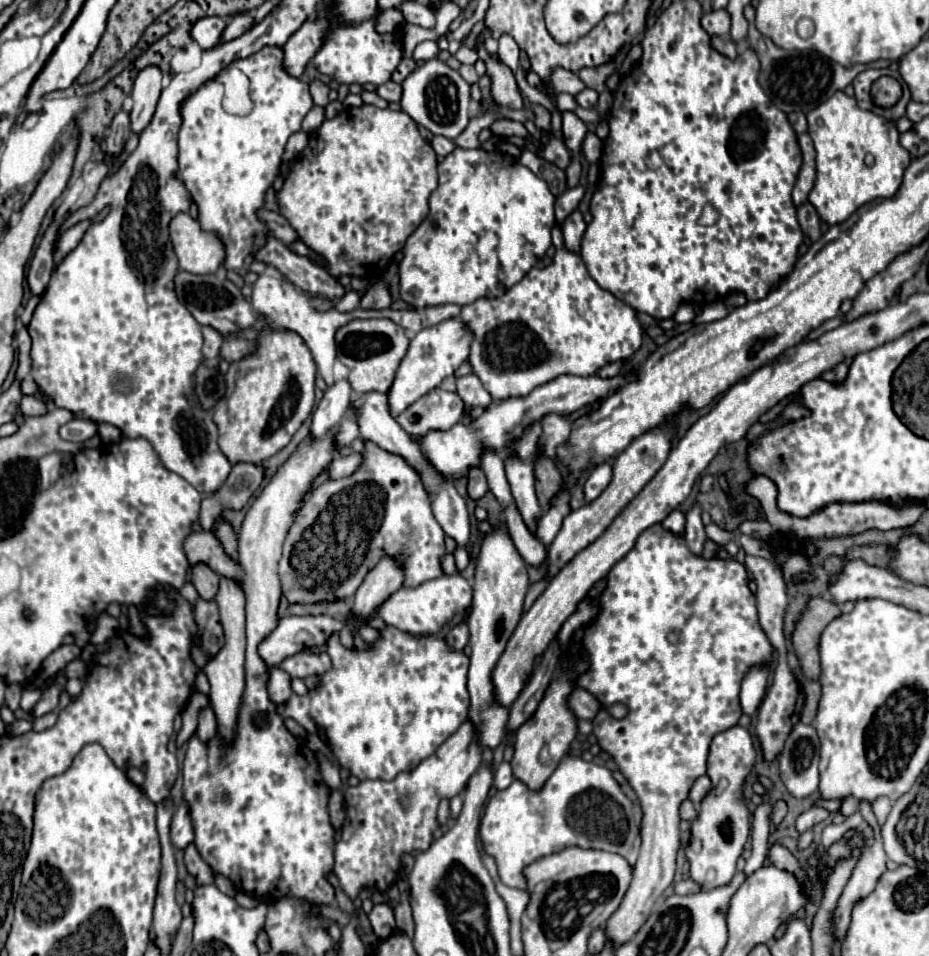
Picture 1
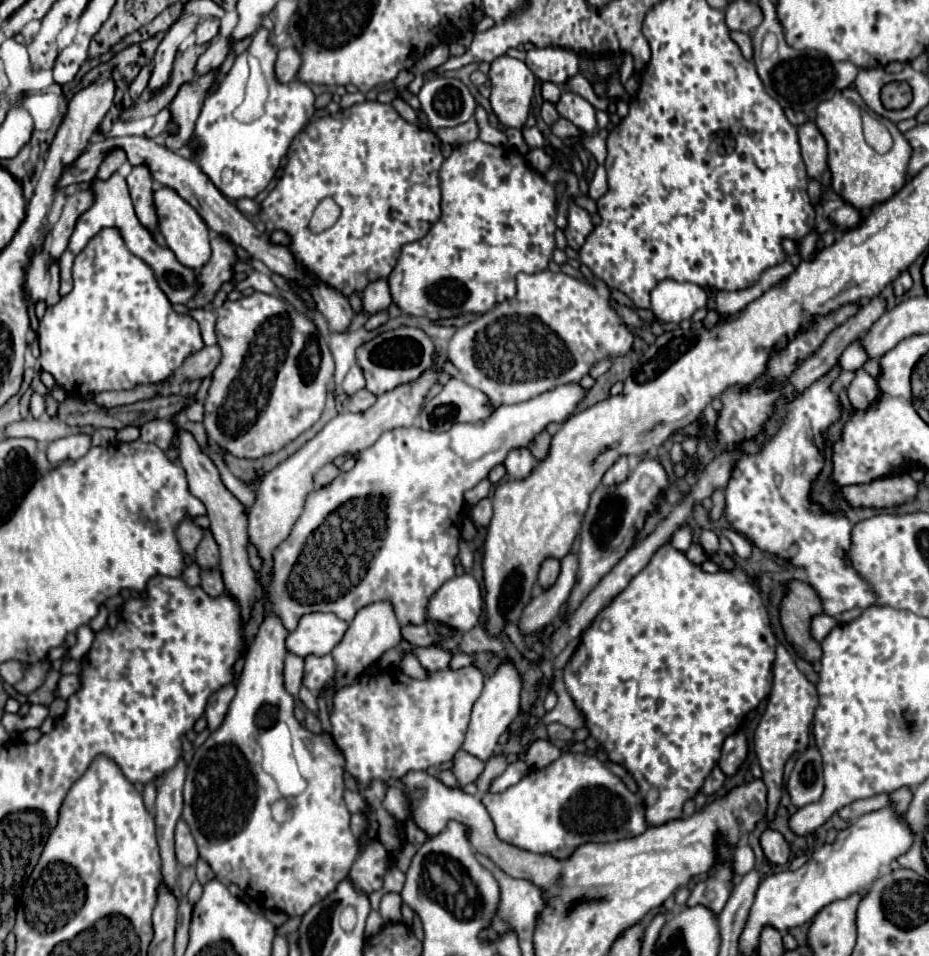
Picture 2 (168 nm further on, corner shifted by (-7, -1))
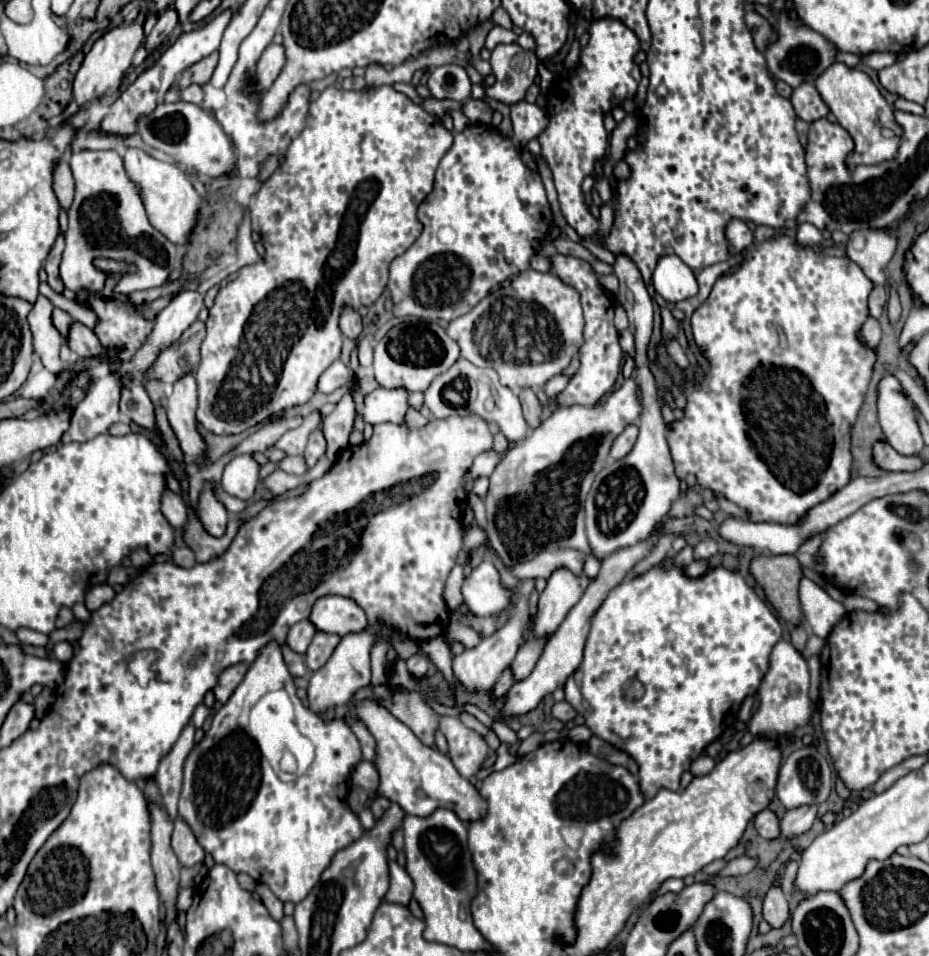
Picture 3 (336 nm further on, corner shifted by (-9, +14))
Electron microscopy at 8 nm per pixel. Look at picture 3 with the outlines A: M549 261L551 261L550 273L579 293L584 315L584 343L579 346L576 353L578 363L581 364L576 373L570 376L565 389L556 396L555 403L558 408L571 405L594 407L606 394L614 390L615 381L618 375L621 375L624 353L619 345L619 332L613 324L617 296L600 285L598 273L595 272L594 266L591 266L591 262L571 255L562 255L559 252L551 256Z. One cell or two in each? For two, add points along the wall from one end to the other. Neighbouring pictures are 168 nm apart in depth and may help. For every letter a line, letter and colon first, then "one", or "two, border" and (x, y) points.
A: one

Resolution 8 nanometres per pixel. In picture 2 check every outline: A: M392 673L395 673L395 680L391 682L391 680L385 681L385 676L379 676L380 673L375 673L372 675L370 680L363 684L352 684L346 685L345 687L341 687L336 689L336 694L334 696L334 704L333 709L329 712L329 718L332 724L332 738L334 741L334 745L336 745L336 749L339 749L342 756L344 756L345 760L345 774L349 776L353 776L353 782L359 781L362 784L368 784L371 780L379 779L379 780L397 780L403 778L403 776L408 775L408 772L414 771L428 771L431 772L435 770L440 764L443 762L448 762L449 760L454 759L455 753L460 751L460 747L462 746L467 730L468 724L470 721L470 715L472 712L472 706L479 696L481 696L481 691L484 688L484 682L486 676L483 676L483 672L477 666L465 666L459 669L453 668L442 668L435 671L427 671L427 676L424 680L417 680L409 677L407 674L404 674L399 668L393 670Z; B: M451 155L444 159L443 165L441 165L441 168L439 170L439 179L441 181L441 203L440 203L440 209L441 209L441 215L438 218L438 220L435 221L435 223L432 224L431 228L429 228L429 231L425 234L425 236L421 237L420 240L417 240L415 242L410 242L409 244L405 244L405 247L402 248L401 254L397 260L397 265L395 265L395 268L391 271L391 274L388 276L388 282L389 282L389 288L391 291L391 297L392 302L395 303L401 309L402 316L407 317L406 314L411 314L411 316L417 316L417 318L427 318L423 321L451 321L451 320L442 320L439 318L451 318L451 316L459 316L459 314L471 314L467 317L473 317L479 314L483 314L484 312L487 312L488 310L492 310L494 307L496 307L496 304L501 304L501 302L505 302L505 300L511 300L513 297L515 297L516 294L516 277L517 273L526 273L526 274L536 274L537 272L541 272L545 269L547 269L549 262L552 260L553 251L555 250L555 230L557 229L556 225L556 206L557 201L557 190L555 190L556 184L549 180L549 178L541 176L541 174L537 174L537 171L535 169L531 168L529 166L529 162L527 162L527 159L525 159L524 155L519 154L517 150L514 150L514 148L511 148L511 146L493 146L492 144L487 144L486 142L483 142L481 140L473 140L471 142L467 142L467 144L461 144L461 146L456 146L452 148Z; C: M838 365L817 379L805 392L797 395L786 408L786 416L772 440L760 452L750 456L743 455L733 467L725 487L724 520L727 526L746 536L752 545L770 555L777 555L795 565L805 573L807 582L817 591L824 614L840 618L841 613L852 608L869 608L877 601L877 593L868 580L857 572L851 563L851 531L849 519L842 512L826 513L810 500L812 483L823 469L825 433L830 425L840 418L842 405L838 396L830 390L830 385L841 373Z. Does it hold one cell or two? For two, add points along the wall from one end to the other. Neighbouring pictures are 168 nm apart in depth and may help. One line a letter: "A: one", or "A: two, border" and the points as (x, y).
A: one
B: one
C: one

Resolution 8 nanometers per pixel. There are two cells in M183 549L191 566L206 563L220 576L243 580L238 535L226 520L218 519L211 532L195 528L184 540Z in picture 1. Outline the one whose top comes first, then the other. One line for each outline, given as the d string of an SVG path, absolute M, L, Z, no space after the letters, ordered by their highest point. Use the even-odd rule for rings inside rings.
M218 519L212 532L218 541L220 541L226 555L229 555L233 561L239 562L238 535L231 523Z
M195 528L184 540L183 549L191 566L196 563L206 563L220 576L243 580L239 562L233 561L229 555L226 555L212 531L206 532Z

